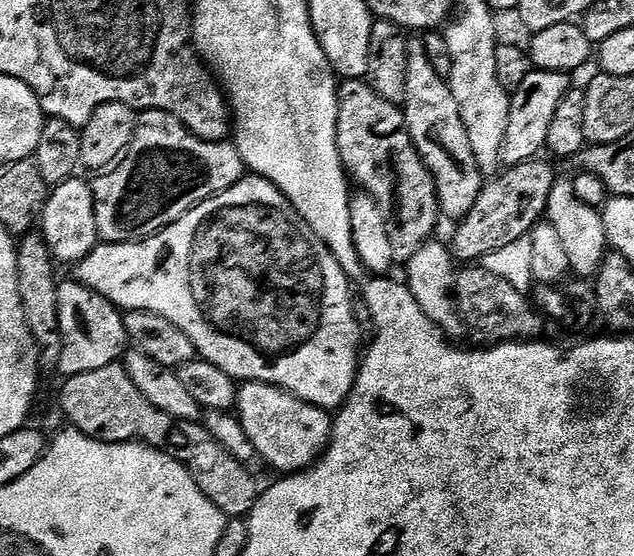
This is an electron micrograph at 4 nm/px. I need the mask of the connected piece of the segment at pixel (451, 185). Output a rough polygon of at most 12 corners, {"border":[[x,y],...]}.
{"border":[[411,39],[406,128],[441,215],[482,192],[460,106]]}

